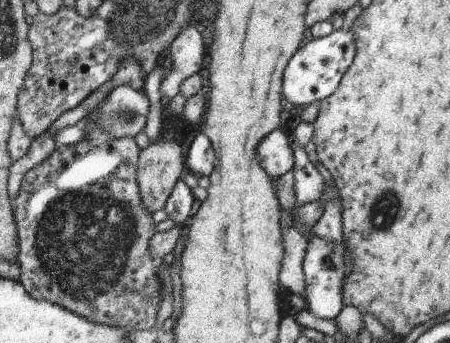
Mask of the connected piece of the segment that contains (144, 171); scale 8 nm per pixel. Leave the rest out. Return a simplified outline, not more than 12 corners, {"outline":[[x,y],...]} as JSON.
{"outline":[[175,137],[139,152],[137,183],[145,209],[162,210],[184,171]]}

